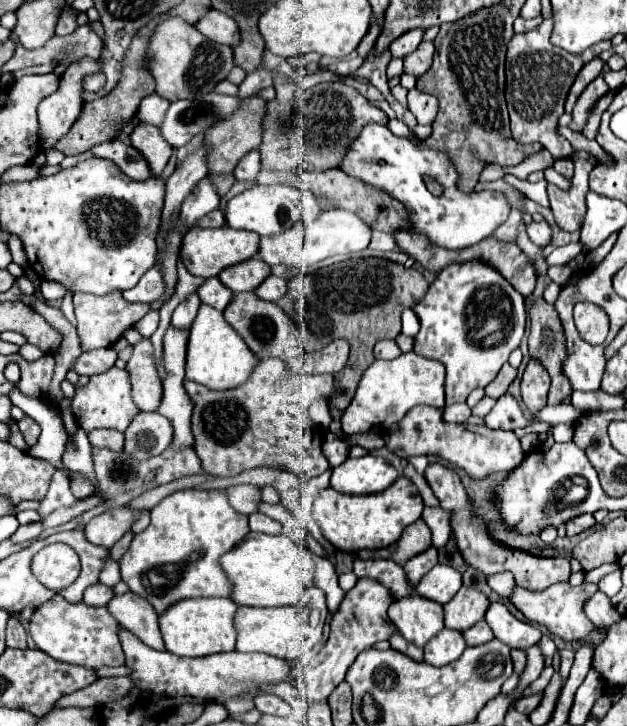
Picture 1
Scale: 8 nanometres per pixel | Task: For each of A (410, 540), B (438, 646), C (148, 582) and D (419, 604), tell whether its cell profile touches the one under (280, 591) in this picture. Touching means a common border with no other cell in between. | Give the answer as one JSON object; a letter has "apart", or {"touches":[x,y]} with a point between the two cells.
{"A":"apart","B":"apart","C":{"touches":[223,568]},"D":"apart"}

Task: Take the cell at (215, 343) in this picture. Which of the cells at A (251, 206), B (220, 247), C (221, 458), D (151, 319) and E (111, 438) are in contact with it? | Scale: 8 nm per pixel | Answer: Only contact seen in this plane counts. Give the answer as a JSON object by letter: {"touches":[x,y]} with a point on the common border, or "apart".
{"A":"apart","B":"apart","C":{"touches":[223,390]},"D":"apart","E":"apart"}

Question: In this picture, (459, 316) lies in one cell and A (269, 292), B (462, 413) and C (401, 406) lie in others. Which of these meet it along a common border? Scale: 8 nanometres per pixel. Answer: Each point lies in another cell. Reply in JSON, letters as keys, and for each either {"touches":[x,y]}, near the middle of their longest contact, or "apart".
{"A":"apart","B":{"touches":[455,403]},"C":{"touches":[442,364]}}

